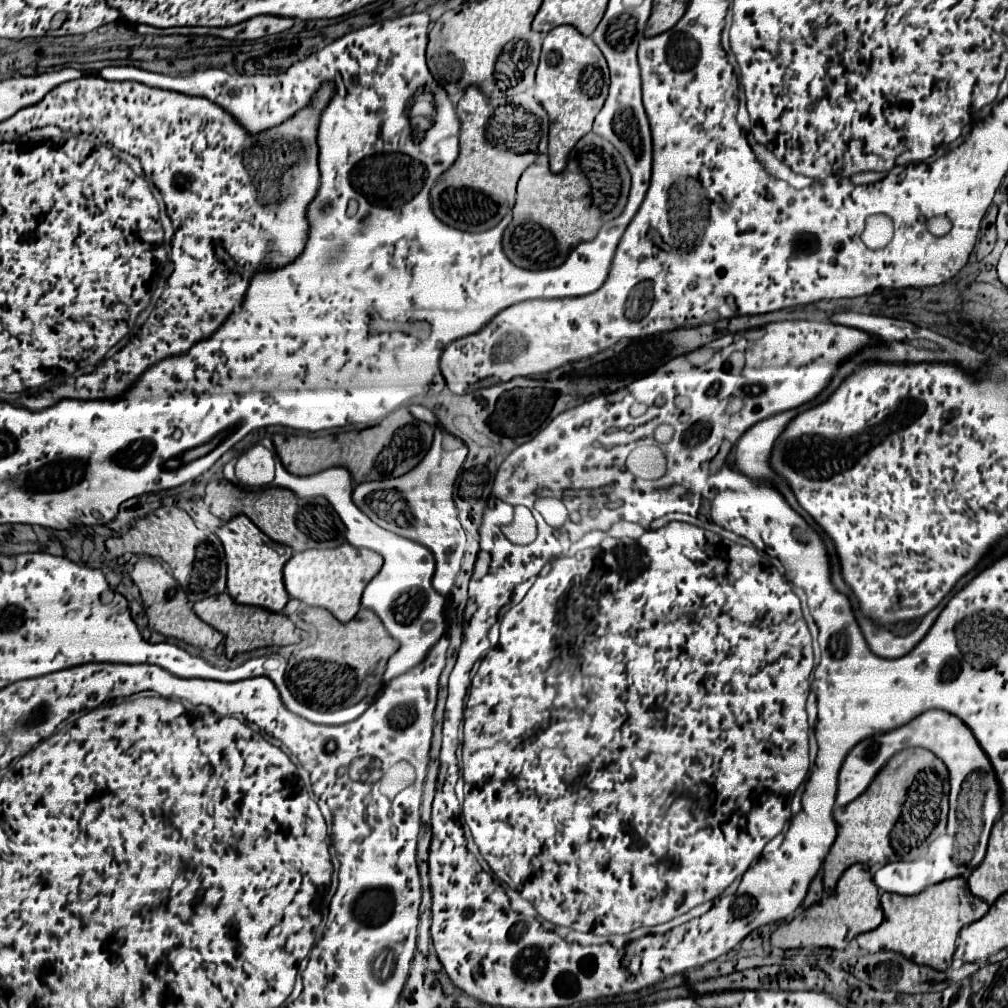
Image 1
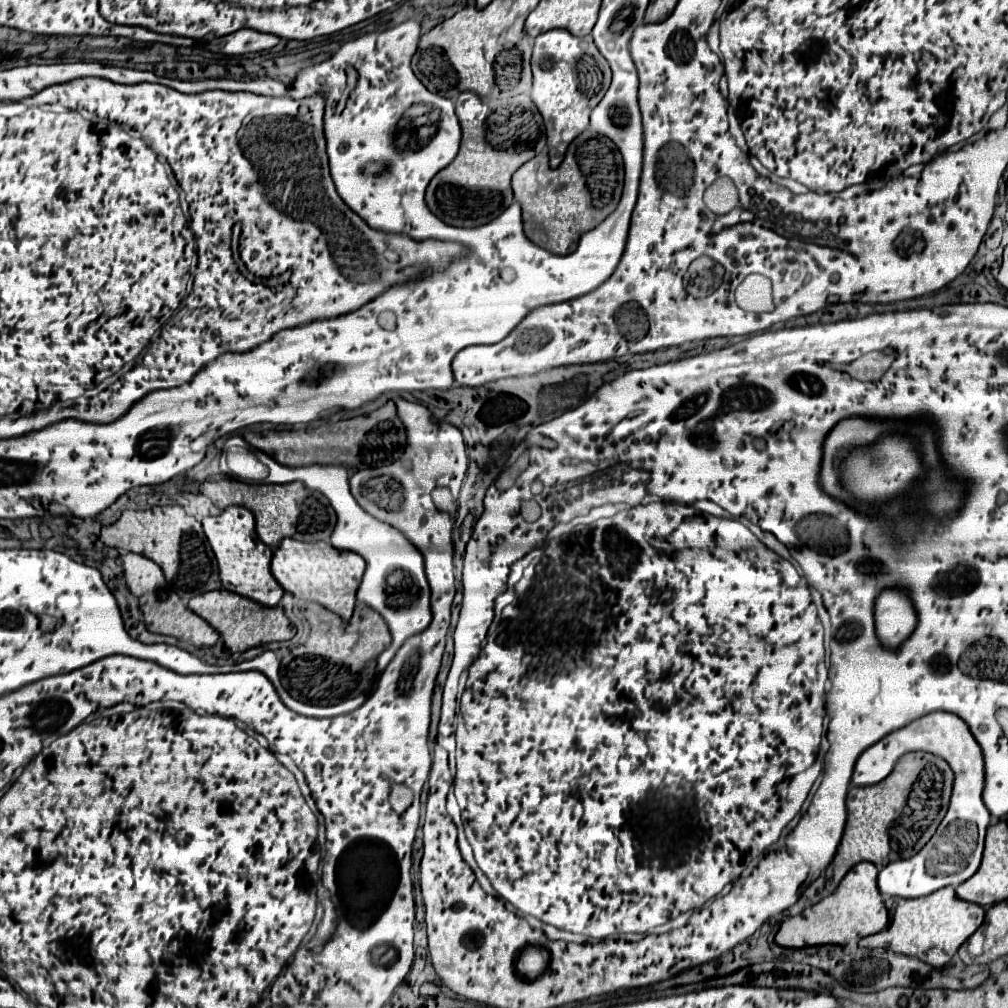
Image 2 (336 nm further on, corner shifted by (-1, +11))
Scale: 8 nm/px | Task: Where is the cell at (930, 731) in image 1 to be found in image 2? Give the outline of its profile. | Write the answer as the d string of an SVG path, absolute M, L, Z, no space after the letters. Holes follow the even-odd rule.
M946 711L928 713L912 721L910 725L898 731L892 731L890 735L886 735L884 739L868 747L856 761L852 783L854 785L880 783L892 773L896 761L910 751L928 751L928 753L940 755L954 771L954 789L952 789L950 807L938 831L934 833L934 837L914 857L888 863L878 873L880 893L890 897L916 899L916 897L934 893L946 885L958 887L960 883L964 883L978 871L982 851L984 851L984 835L990 825L990 813L982 801L982 789L984 789L982 749L972 737L968 725L958 715L952 715Z

